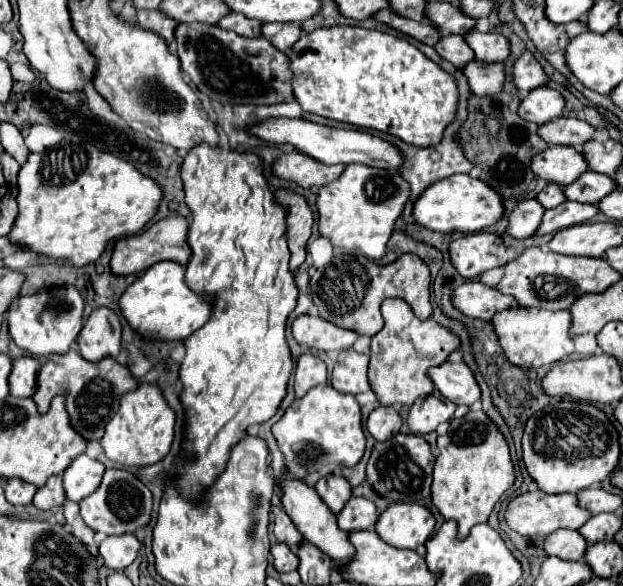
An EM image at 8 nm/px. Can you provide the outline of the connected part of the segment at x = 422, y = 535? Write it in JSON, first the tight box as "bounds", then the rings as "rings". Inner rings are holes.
{"bounds":[375,503,435,549],"rings":[[[391,503],[375,523],[377,535],[397,549],[417,549],[435,527],[433,513],[417,503]]]}

